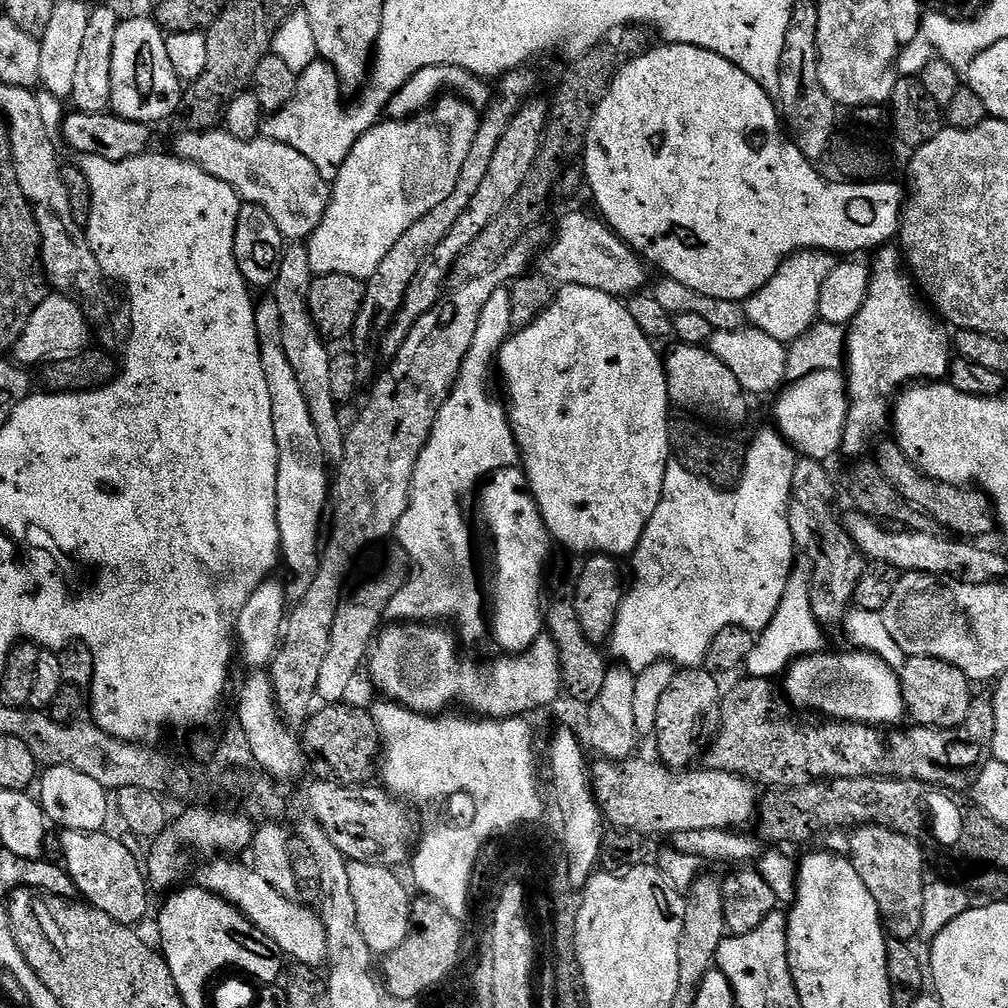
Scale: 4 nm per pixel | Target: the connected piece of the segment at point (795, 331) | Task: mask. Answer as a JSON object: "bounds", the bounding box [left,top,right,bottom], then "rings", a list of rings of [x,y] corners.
{"bounds":[742,252,833,345],"rings":[[[793,252],[774,274],[774,278],[770,278],[765,288],[758,289],[753,296],[743,301],[742,307],[747,323],[762,330],[762,334],[770,334],[770,338],[778,338],[784,345],[790,345],[817,323],[819,295],[833,267],[833,257],[827,252]]]}

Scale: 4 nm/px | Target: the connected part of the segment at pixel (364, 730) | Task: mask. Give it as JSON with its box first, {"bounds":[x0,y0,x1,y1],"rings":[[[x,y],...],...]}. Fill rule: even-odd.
{"bounds":[302,702,382,786],"rings":[[[348,702],[329,704],[313,711],[302,729],[302,747],[309,761],[316,760],[320,772],[328,772],[327,779],[345,786],[364,786],[378,772],[378,757],[382,752],[376,723],[371,711],[351,708]],[[304,735],[304,736],[303,736]]]}

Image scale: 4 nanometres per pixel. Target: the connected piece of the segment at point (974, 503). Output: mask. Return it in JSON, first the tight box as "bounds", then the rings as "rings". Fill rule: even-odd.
{"bounds":[874,438,998,538],"rings":[[[884,438],[875,445],[874,463],[876,468],[900,492],[902,498],[911,501],[921,512],[927,513],[934,523],[941,529],[955,534],[960,538],[980,538],[987,532],[996,532],[998,525],[992,510],[991,501],[987,496],[968,486],[958,484],[941,484],[939,480],[932,480],[925,476],[923,472],[913,468],[912,463],[906,458],[906,454],[901,452],[900,445],[895,439]]]}

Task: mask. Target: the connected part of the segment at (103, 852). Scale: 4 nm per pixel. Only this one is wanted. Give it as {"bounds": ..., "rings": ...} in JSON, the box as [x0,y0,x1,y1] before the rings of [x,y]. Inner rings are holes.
{"bounds":[60,831,150,926],"rings":[[[65,831],[60,840],[64,851],[63,863],[70,878],[76,883],[76,891],[93,908],[110,914],[114,922],[129,926],[139,925],[139,920],[148,912],[150,885],[145,869],[136,861],[136,856],[120,840],[107,836],[107,831],[74,832]]]}

